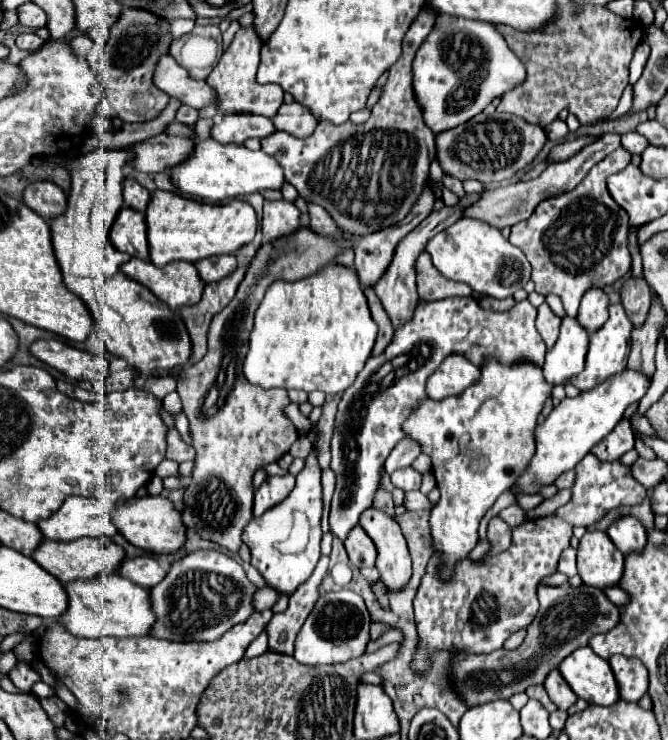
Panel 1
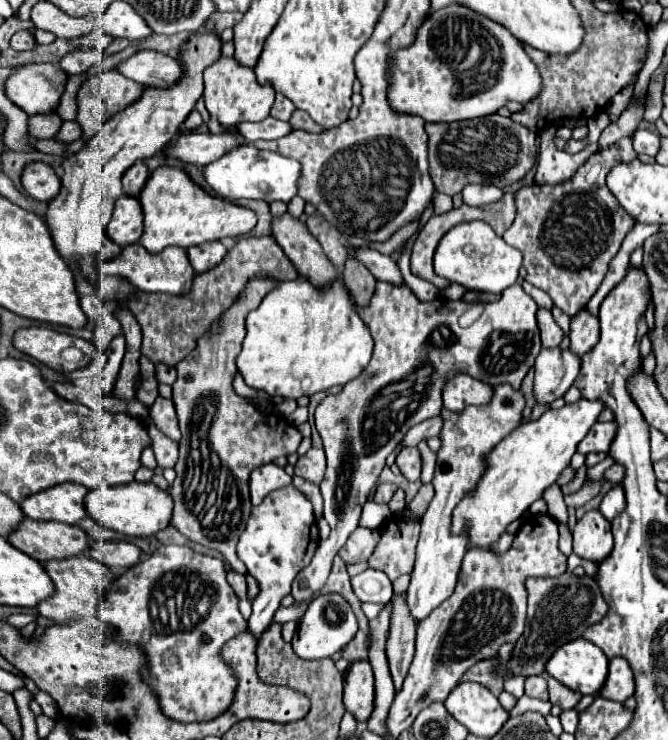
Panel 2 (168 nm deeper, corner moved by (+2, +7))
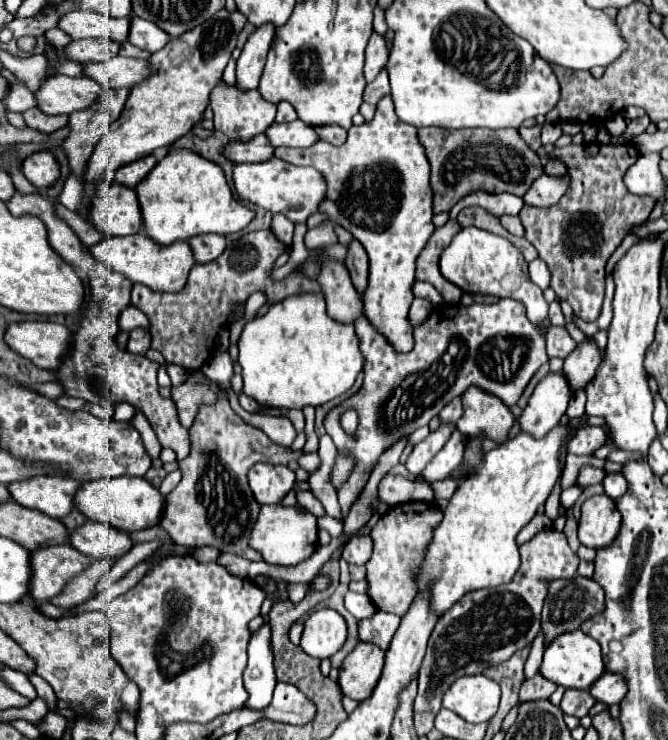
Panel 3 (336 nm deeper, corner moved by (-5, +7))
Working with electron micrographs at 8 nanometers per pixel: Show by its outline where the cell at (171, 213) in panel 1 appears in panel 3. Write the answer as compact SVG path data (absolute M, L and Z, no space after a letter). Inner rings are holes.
M186 148L170 150L134 190L140 202L144 232L158 244L172 244L198 234L226 236L240 232L254 218L254 210L234 200L224 170Z

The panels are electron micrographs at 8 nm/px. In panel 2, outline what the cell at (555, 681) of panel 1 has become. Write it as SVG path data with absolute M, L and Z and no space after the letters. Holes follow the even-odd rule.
M551 676L547 678L547 684L549 684L549 696L551 696L549 700L551 700L551 704L561 706L563 710L573 708L579 702L579 698L581 698L579 692L573 692L573 690L565 688L559 680L553 680Z

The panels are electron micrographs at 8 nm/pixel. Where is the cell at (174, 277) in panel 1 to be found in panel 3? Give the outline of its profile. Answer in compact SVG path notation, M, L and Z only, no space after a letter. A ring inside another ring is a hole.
M130 234L130 236L110 236L90 246L90 254L102 260L114 272L128 276L132 282L144 284L156 292L178 292L184 288L184 280L194 264L194 256L190 246L184 240L178 240L170 246L156 244L146 234Z

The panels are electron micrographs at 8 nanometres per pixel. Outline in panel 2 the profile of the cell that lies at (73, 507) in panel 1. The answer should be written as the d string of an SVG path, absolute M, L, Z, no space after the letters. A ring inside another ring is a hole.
M57 484L39 496L31 496L21 502L21 510L33 520L55 520L63 524L77 524L89 516L85 498L89 490L81 484Z

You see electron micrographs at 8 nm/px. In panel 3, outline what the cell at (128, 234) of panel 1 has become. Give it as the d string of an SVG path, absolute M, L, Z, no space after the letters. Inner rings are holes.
M104 180L92 198L88 220L108 236L128 236L142 232L138 196L114 180Z

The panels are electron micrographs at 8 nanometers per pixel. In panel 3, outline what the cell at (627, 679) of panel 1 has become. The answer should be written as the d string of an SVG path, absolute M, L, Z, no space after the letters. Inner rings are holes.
M604 672L600 676L600 680L596 680L596 684L592 684L592 688L588 690L598 702L604 702L608 706L612 704L620 704L622 696L628 692L628 686L624 686L624 678L616 676L612 672Z

